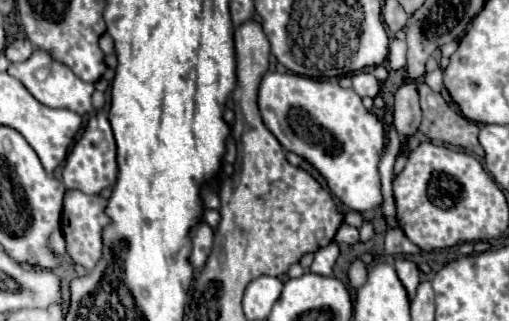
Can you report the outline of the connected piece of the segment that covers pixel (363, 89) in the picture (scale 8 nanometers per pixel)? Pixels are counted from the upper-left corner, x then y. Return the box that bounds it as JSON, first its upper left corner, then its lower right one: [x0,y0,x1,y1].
[352,72,378,98]

